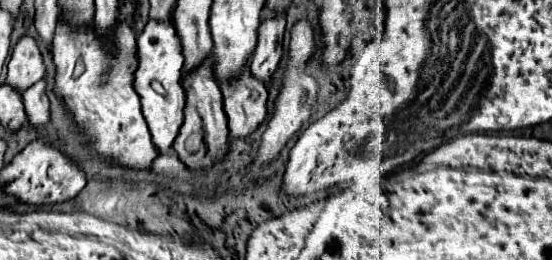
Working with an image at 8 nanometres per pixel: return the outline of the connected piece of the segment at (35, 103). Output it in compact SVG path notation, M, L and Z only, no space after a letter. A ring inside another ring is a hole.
M38 80L30 90L22 92L22 100L26 106L26 116L32 126L44 126L50 122L48 112L48 96L46 96L46 80Z

